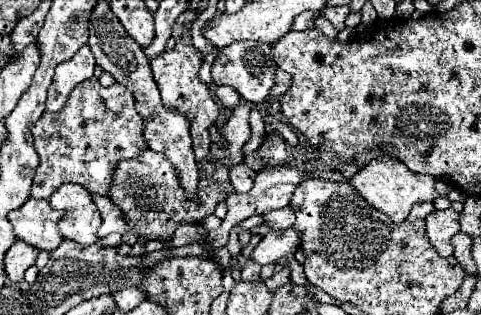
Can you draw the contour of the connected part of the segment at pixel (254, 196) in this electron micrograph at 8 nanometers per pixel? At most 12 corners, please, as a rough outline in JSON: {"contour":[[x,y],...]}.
{"contour":[[289,165],[265,167],[249,193],[227,197],[217,231],[207,237],[224,247],[229,231],[251,215],[287,207],[301,179]]}

